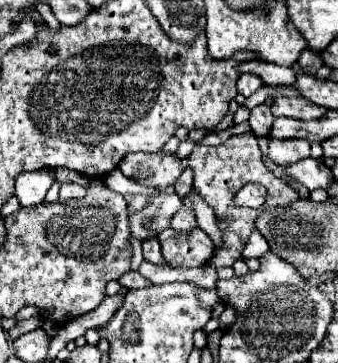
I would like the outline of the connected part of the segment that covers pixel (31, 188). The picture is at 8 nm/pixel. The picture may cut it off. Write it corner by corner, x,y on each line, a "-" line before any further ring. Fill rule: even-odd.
52,169
22,173
16,179
16,197
20,199
20,203
28,203
30,207
40,205
54,181
56,177

